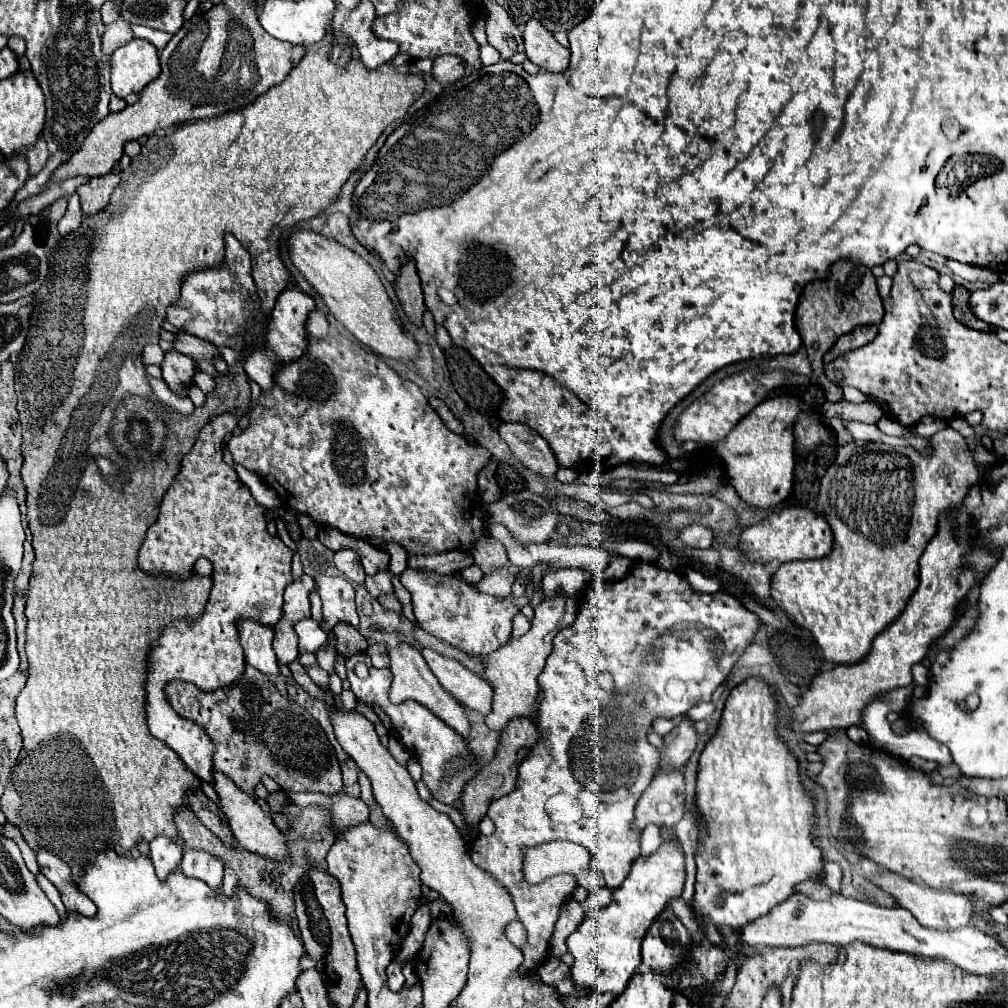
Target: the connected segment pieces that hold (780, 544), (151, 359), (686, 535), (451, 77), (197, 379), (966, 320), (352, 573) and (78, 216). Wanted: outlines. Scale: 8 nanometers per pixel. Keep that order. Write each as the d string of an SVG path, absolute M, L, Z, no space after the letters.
M785 506L779 512L769 514L759 524L745 528L739 536L737 546L747 554L753 562L771 562L771 560L809 560L809 558L823 558L831 552L833 546L833 532L829 522L823 514L805 508L805 506Z
M157 344L145 346L145 350L143 350L145 364L157 364L157 366L161 366L163 364L163 358L165 358L165 352Z
M693 524L681 532L681 540L689 546L695 546L695 548L709 548L713 544L713 530Z
M439 56L433 60L431 72L439 84L453 84L463 76L465 64L457 56Z
M195 370L195 376L193 376L193 382L205 392L205 394L209 394L209 392L213 392L213 388L215 388L215 380L209 376L209 374L205 374L203 370Z
M955 286L953 292L951 292L951 298L953 298L953 314L959 322L963 322L965 326L969 328L983 328L983 322L977 320L971 310L969 310L969 292L963 288L963 286Z
M341 548L335 552L335 566L351 580L351 582L365 582L365 570L361 566L359 554L351 548Z
M73 194L73 196L69 196L69 206L67 206L65 216L57 224L57 236L59 238L69 236L71 232L75 232L81 226L81 220L83 220L83 214L79 208L79 198L77 198L77 194Z

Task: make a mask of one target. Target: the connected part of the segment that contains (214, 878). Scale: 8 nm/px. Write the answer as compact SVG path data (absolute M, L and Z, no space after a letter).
M185 850L179 868L183 870L183 874L201 878L203 882L209 882L209 886L213 888L221 888L223 884L223 862L211 852Z

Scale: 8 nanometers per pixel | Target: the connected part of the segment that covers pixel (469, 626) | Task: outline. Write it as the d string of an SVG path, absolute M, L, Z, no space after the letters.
M405 568L401 574L401 584L411 592L413 614L419 626L431 632L435 638L449 642L451 646L473 654L485 656L511 638L513 616L529 602L529 592L521 598L513 594L499 598L479 592L473 584L465 582L461 574L437 574L427 568Z

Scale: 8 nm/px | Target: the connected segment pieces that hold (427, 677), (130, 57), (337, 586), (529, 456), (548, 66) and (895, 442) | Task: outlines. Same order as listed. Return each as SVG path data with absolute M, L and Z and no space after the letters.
M401 644L399 648L401 648L401 652L397 652L397 656L393 656L393 652L391 652L393 664L389 664L389 668L393 672L393 684L391 684L391 690L389 690L389 700L393 704L401 704L405 700L417 700L423 706L427 706L433 714L437 714L445 724L449 724L457 734L467 736L469 734L469 720L465 718L463 708L459 706L459 702L451 694L447 694L443 690L439 680L433 676L433 672L425 664L421 652L415 650L413 646L407 646L407 644Z
M131 40L129 44L117 48L111 56L111 88L113 94L119 98L125 98L129 94L141 94L141 90L161 74L159 68L159 56L157 56L157 48L147 42L147 40Z
M317 576L315 590L323 602L321 628L325 632L329 632L339 622L347 622L353 628L359 628L359 616L355 610L355 590L347 578Z
M503 422L499 426L499 436L507 442L513 456L521 460L527 470L539 472L547 478L555 476L557 460L553 458L549 444L529 426L519 422Z
M539 20L527 22L523 40L527 58L539 68L547 72L563 72L569 66L569 50L563 48Z
M855 420L847 422L847 430L855 438L855 442L881 442L881 444L889 444L890 447L907 446L907 442L903 438L887 436L877 426L861 424L861 422L855 422Z

